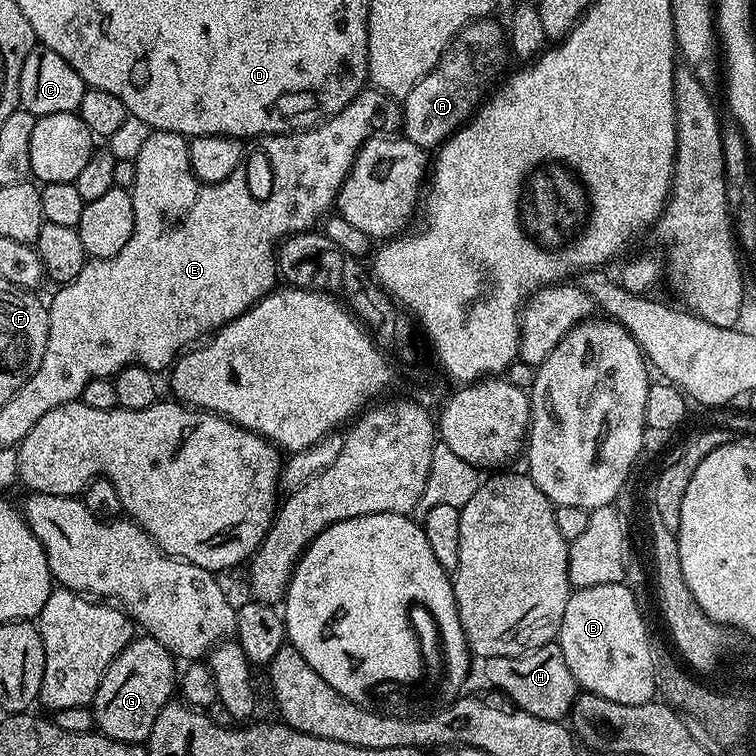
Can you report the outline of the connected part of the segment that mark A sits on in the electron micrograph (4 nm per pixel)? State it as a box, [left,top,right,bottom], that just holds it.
[402,18,510,150]

